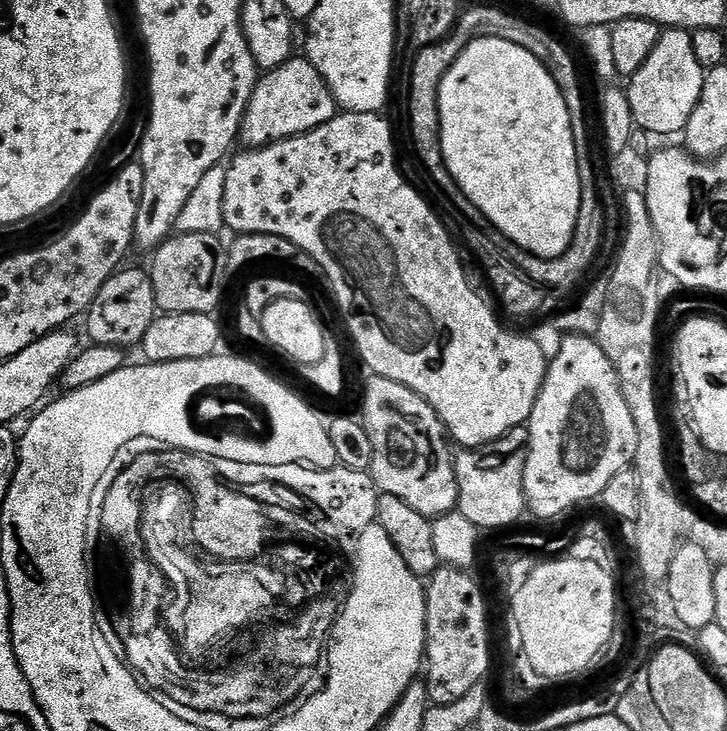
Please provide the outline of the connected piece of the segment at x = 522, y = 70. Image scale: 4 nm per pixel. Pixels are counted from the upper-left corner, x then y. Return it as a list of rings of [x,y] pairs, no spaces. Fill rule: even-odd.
[[[481,36],[478,40],[471,40],[464,48],[464,53],[450,66],[446,78],[442,78],[440,87],[440,145],[444,161],[448,167],[449,174],[454,178],[454,182],[464,193],[472,205],[474,205],[485,221],[491,225],[500,235],[508,240],[513,240],[524,252],[529,252],[535,256],[540,256],[543,260],[553,260],[556,256],[561,256],[570,246],[570,242],[576,233],[576,223],[580,213],[580,199],[582,189],[580,189],[580,175],[578,174],[578,158],[576,157],[576,147],[574,146],[574,134],[572,133],[572,115],[566,106],[566,98],[562,98],[562,90],[558,82],[546,70],[546,66],[537,56],[530,54],[522,46],[514,46],[514,42],[506,42],[502,38],[493,36]]]

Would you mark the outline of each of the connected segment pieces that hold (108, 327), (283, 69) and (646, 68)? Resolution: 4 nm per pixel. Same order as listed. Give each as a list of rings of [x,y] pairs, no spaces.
[[[121,267],[98,290],[94,302],[86,313],[88,320],[88,336],[92,344],[114,346],[125,350],[135,349],[146,338],[146,330],[150,330],[150,322],[158,315],[152,277],[140,268]]]
[[[296,54],[282,66],[263,73],[257,79],[238,140],[249,149],[264,148],[279,140],[288,140],[291,136],[314,130],[333,120],[336,115],[338,105],[334,94],[330,94],[330,86],[326,86],[322,74],[314,70],[308,59]]]
[[[669,28],[661,31],[658,44],[650,50],[646,62],[630,78],[627,85],[628,101],[632,107],[632,117],[639,127],[653,137],[672,136],[683,133],[688,125],[694,106],[702,94],[706,69],[694,58],[692,32],[683,28]]]

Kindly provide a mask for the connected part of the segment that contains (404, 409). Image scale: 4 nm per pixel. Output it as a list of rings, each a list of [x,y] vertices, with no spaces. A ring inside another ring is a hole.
[[[373,375],[372,381],[364,388],[364,416],[362,415],[362,423],[366,434],[370,438],[370,450],[372,451],[372,466],[370,469],[376,487],[385,496],[393,496],[394,498],[402,498],[402,502],[406,502],[406,506],[411,506],[413,510],[418,510],[418,514],[427,516],[429,518],[437,518],[444,516],[453,511],[460,503],[460,487],[456,481],[456,465],[454,463],[453,449],[448,449],[450,445],[449,437],[446,435],[444,423],[440,420],[440,415],[436,413],[428,405],[428,403],[421,398],[418,394],[414,394],[414,390],[410,390],[406,385],[394,382],[385,376]]]

